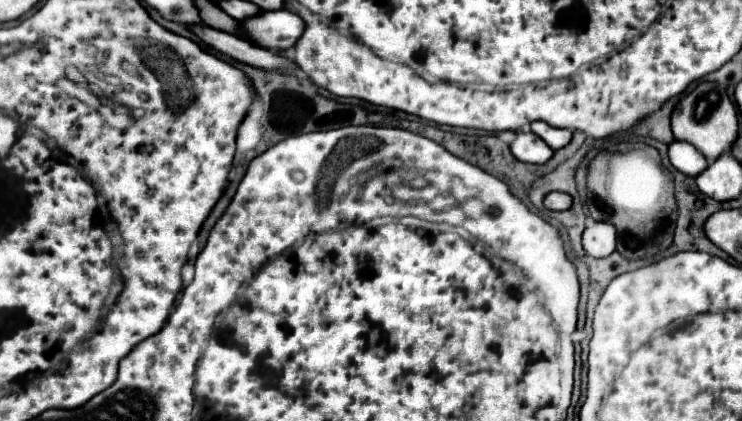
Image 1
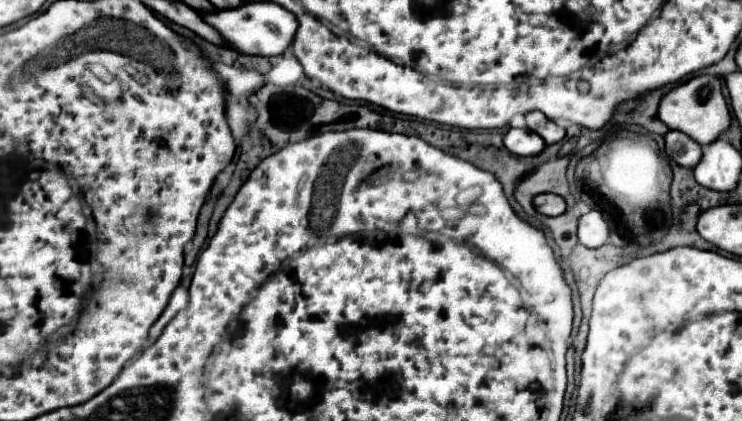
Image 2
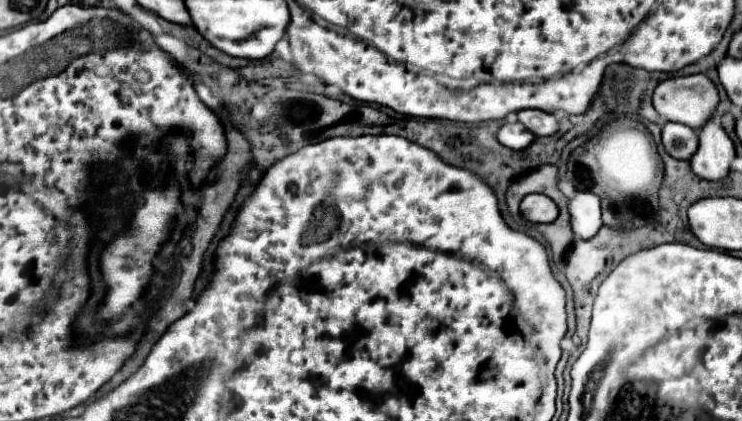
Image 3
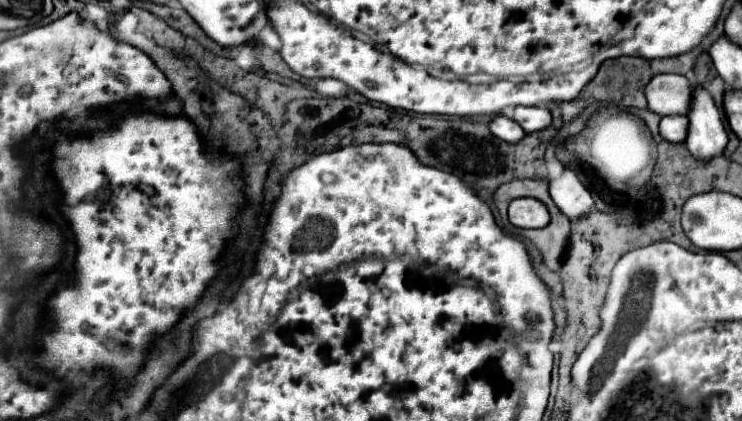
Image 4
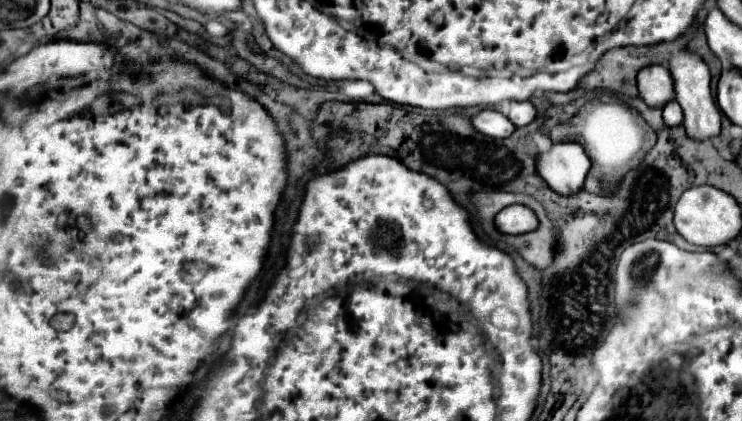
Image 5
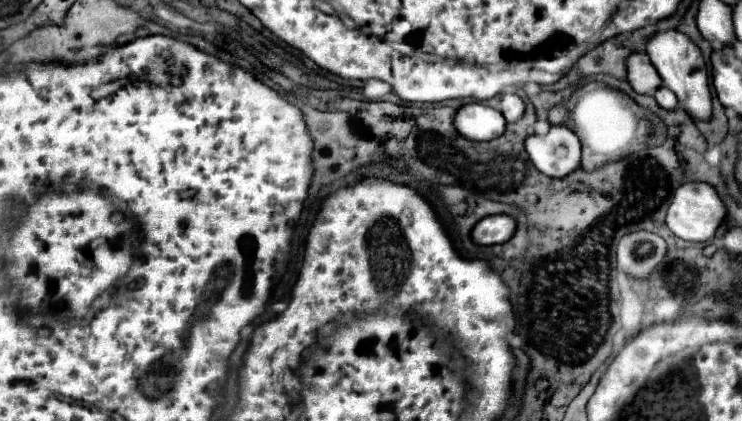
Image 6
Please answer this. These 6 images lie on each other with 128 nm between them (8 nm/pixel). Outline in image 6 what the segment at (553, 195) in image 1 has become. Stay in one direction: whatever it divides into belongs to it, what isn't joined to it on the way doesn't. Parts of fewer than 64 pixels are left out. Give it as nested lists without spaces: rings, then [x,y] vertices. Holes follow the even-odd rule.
[[[500,214],[488,216],[472,228],[472,242],[478,246],[504,244],[512,238],[514,230],[516,230],[516,222],[510,216],[500,216]]]

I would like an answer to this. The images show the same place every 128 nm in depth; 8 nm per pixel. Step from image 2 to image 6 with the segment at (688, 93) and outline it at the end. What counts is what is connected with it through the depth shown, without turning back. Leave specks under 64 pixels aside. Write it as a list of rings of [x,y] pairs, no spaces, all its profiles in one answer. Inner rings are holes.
[[[632,52],[626,58],[626,80],[638,94],[654,94],[662,80],[644,52]]]

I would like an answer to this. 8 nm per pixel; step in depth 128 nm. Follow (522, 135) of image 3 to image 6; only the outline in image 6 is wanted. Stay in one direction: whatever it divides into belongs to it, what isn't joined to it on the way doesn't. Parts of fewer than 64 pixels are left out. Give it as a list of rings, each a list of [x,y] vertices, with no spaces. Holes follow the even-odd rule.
[[[482,102],[466,104],[454,116],[456,118],[452,122],[454,122],[458,134],[468,140],[474,140],[474,142],[494,140],[506,128],[504,116],[500,116],[498,110],[484,106]]]

